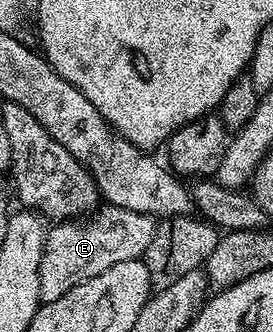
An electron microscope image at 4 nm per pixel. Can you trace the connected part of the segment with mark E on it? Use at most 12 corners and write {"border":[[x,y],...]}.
{"border":[[112,206],[48,227],[42,303],[146,257],[156,217]]}

